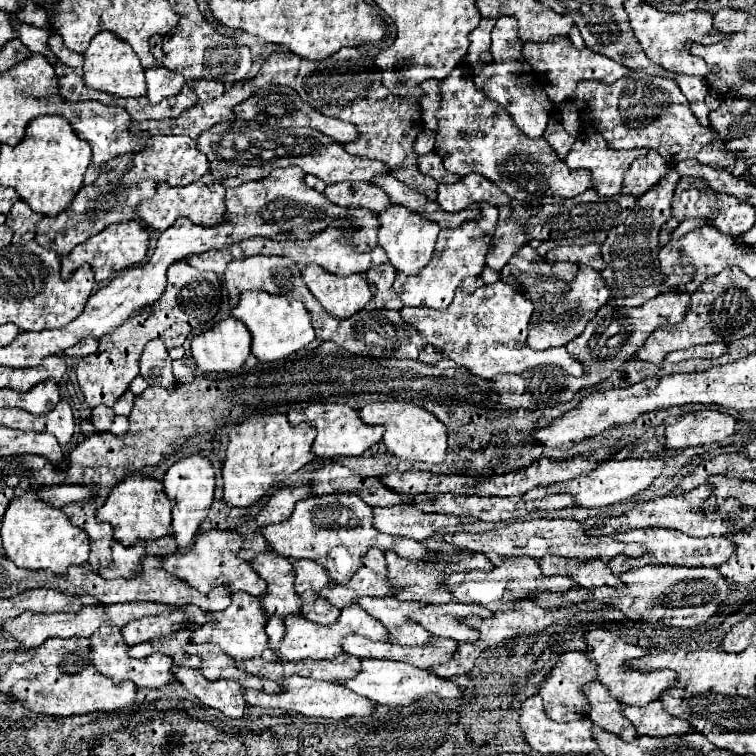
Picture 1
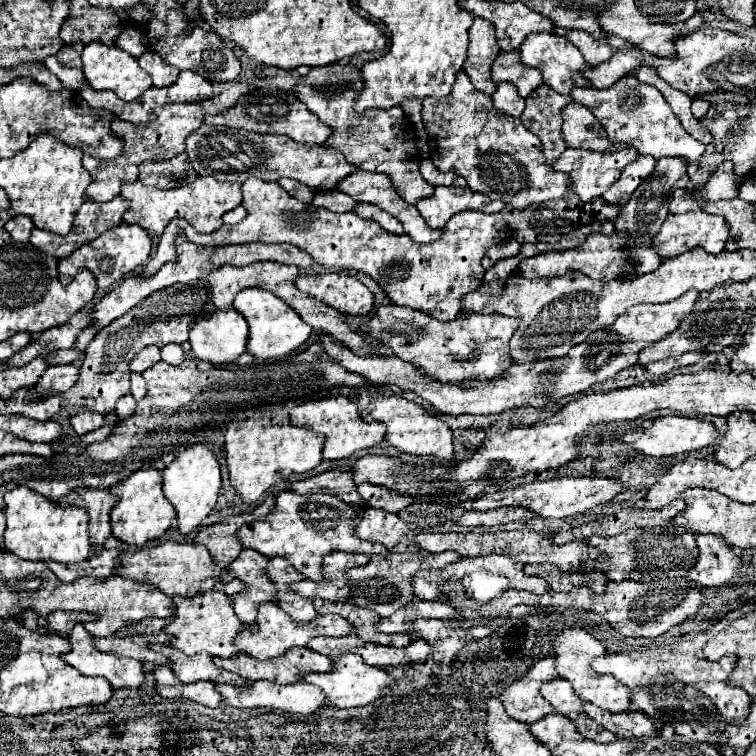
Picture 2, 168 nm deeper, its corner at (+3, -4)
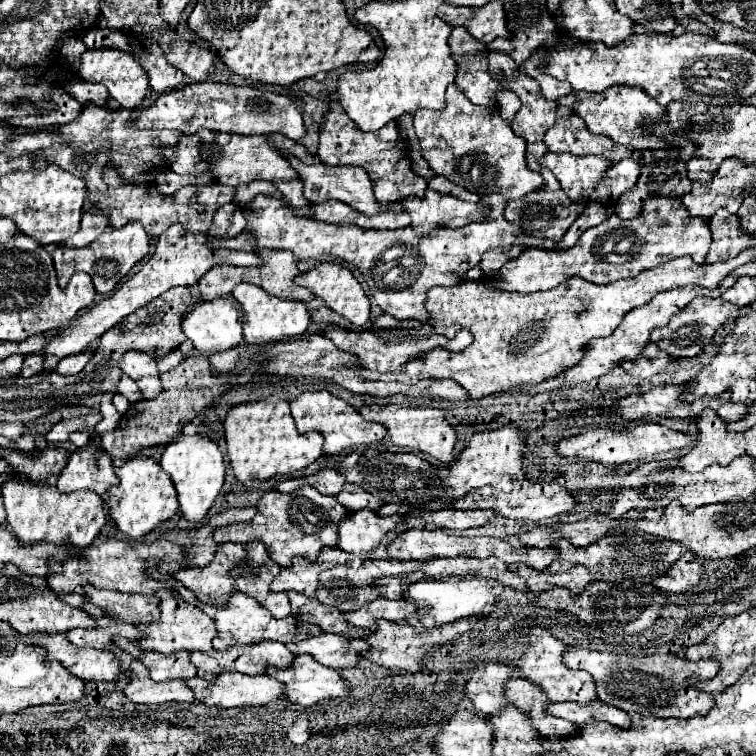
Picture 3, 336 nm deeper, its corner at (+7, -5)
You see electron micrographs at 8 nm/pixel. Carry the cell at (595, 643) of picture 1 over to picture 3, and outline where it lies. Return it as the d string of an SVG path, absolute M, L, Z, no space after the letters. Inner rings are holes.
M536 627L530 637L530 649L514 663L522 669L522 677L530 679L532 683L540 685L550 701L576 701L580 705L588 705L598 701L596 695L596 681L586 671L572 671L564 665L564 653L568 645L564 645L562 639L554 637L550 631Z

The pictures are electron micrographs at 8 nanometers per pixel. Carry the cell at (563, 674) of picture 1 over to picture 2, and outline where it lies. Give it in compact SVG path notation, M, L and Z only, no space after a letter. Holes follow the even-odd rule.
M542 658L534 662L522 678L514 680L506 690L502 690L498 700L504 704L506 714L510 714L510 718L516 718L526 724L538 722L542 716L554 712L538 690L544 682L550 682L554 678L554 658Z

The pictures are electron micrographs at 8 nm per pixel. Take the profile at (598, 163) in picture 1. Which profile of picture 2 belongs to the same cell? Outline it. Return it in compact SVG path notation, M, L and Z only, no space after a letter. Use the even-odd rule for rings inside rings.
M566 148L564 154L560 154L560 158L552 164L552 168L556 172L566 172L570 176L570 188L578 194L582 202L586 202L594 196L602 196L602 192L610 188L616 182L616 178L620 178L620 172L624 170L624 166L634 162L636 156L638 156L636 150L632 148L624 148L618 152L592 152L592 150Z

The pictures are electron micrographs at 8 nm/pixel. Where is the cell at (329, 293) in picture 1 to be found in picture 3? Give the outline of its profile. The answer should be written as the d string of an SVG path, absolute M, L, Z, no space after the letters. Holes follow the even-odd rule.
M322 263L294 279L320 297L332 311L344 315L354 327L362 327L370 317L370 301L350 269L336 263Z

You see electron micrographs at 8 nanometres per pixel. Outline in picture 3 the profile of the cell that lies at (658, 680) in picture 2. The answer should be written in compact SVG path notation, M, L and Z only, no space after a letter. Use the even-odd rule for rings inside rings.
M572 647L564 655L564 663L572 669L584 669L596 679L596 693L602 703L618 707L626 713L640 713L652 717L676 717L690 719L694 715L706 715L716 707L710 693L692 687L692 681L702 683L720 671L720 663L699 660L697 662L676 655L632 655L632 653L600 653L592 649Z

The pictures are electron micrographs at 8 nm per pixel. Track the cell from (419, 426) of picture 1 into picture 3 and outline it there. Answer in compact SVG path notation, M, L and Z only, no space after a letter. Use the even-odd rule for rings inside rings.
M386 405L386 407L370 407L362 411L366 415L366 419L382 423L388 429L388 435L392 439L394 445L398 447L408 447L412 451L420 451L426 453L430 457L434 457L440 463L450 463L454 459L454 443L456 443L456 433L452 429L452 425L444 419L440 409L432 409L432 407L396 407L396 405Z

